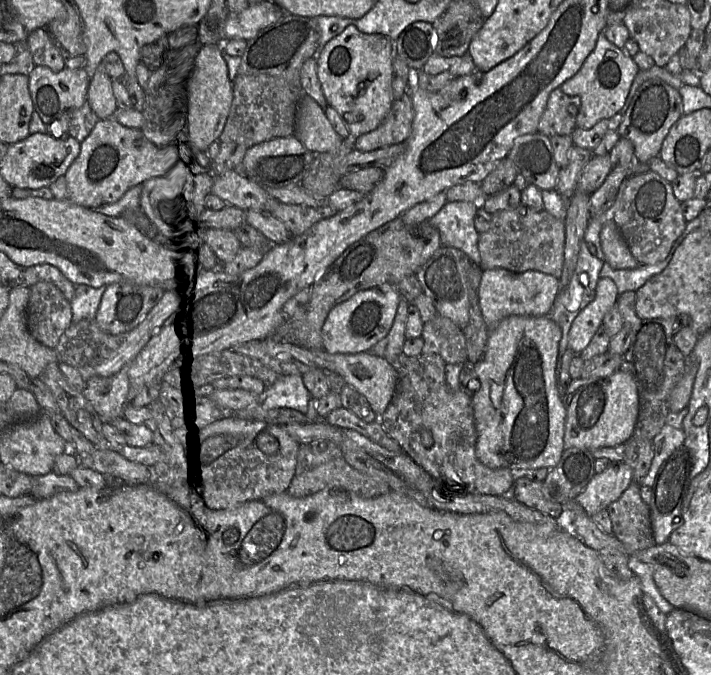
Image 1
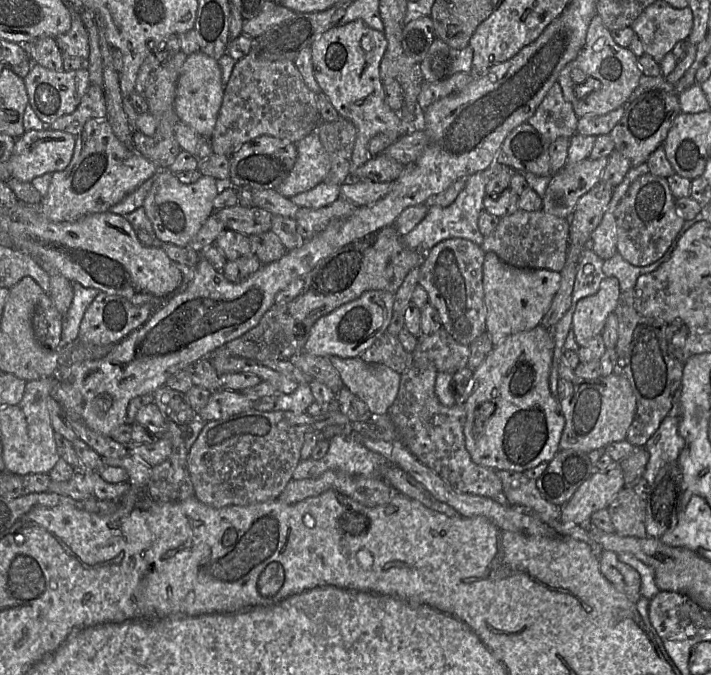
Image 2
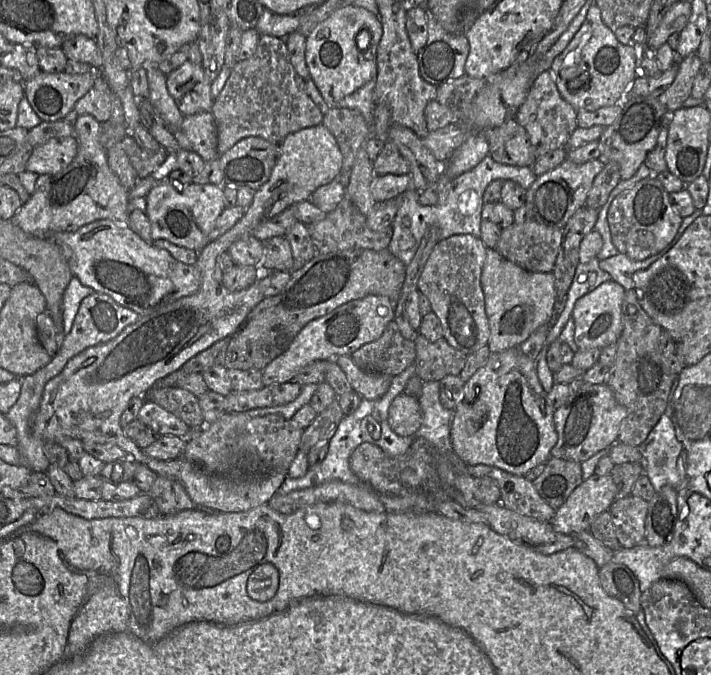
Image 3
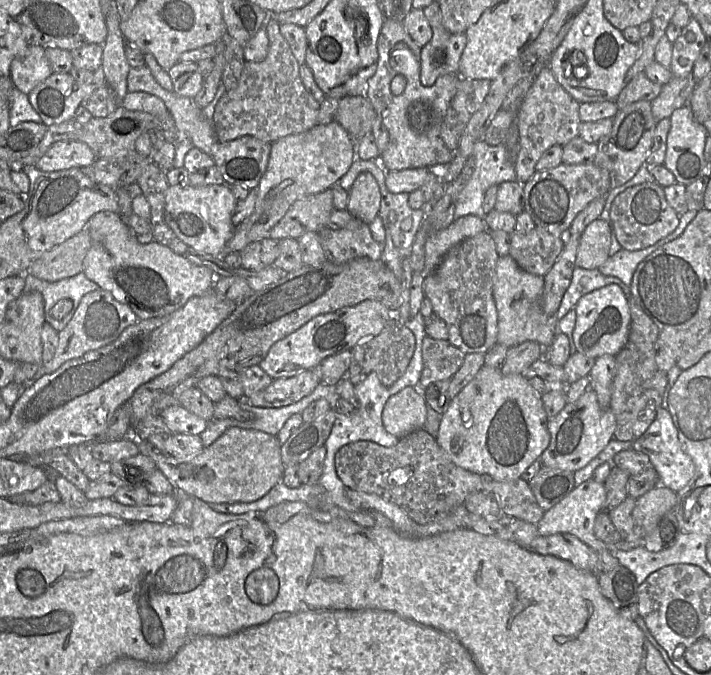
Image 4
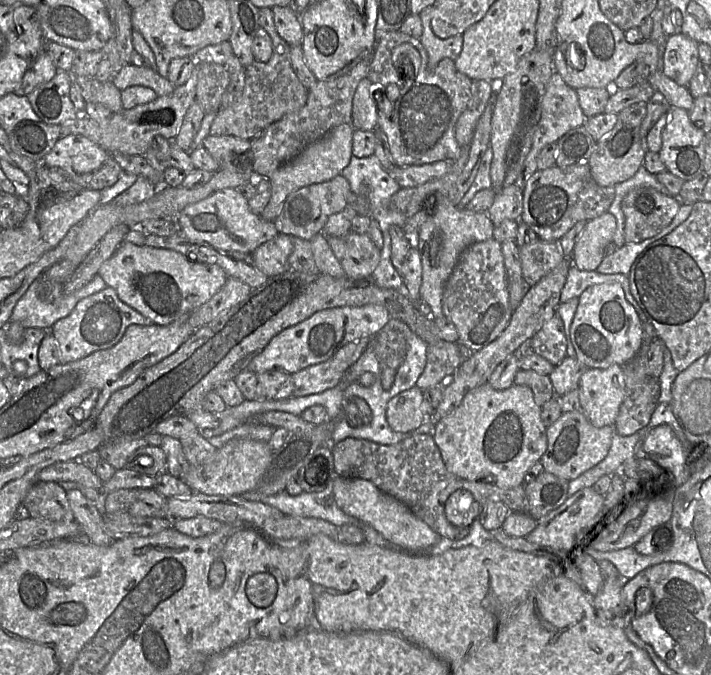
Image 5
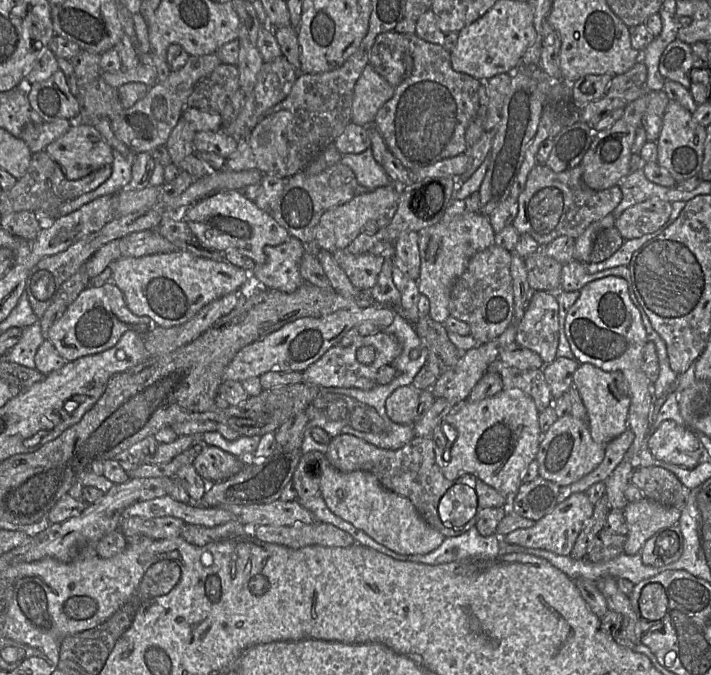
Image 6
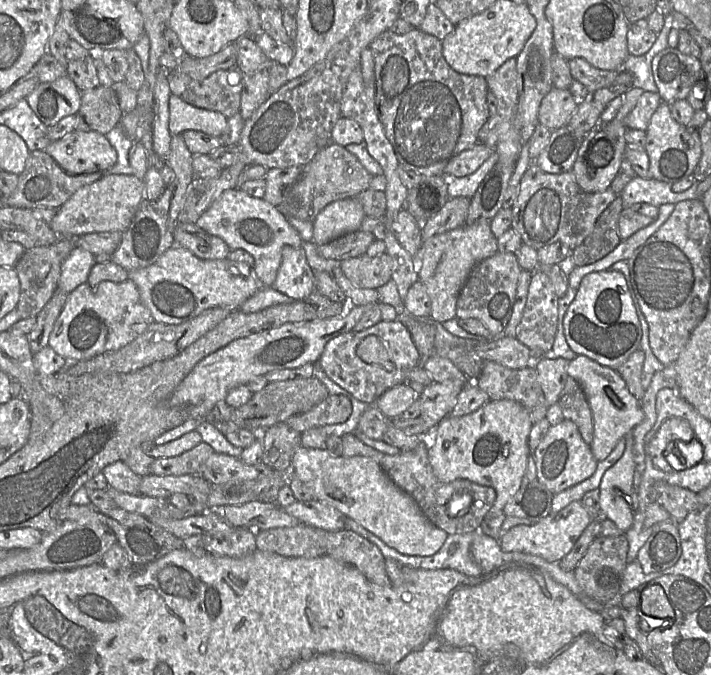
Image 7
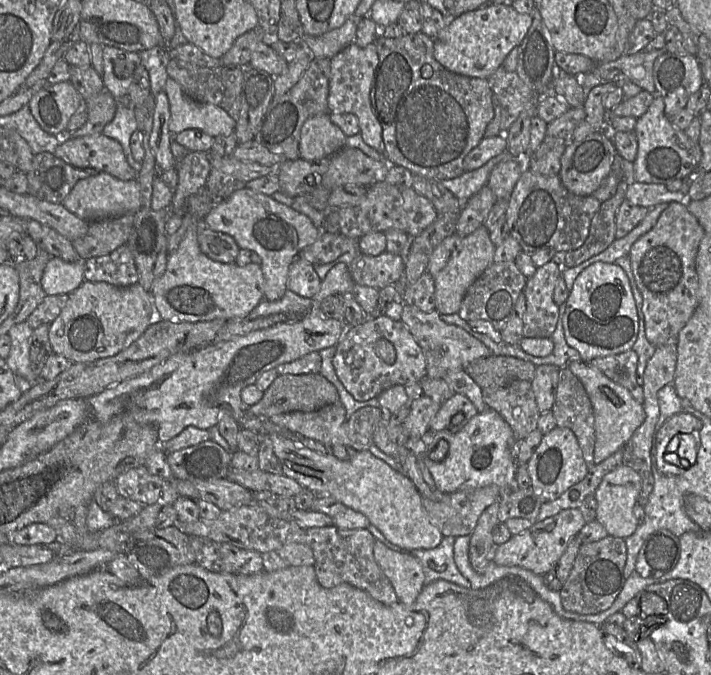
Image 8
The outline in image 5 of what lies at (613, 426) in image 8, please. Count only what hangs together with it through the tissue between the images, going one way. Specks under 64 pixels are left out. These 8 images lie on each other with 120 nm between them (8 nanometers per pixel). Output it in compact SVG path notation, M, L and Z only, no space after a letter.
M622 366L588 368L580 378L578 391L581 410L593 426L614 424L625 398Z

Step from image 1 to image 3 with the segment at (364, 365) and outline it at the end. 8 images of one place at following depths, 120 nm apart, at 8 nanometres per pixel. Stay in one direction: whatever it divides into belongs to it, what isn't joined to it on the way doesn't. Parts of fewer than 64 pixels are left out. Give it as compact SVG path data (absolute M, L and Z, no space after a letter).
M341 355L333 360L345 373L353 391L362 398L371 401L378 400L388 391L391 376L360 369L351 355Z

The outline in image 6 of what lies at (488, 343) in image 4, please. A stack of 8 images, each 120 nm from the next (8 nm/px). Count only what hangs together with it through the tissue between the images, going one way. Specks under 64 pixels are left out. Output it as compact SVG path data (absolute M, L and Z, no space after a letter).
M496 244L477 252L452 287L449 313L454 318L466 322L470 326L470 335L479 343L495 339L513 322L512 253Z

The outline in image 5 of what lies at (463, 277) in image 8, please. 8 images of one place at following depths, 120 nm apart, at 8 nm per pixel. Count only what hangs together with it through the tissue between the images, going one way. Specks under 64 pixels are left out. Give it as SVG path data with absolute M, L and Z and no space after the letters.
M444 197L439 210L423 223L414 235L414 245L422 262L420 298L429 305L434 320L444 316L443 289L460 255L469 245L493 238L494 228L495 225L487 212L474 212L454 206L448 197Z

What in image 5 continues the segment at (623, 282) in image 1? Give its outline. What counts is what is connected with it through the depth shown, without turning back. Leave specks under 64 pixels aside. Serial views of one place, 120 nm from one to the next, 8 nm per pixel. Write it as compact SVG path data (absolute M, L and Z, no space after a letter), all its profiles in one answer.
M649 238L640 243L625 243L615 251L607 253L596 271L601 274L623 274L628 276L635 259L657 240Z

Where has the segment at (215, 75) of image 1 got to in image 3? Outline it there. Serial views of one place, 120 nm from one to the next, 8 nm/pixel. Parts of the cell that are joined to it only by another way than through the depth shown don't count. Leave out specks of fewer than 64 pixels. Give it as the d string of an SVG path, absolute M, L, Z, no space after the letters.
M187 60L169 73L166 80L168 91L184 116L211 111L214 104L212 82L202 65Z

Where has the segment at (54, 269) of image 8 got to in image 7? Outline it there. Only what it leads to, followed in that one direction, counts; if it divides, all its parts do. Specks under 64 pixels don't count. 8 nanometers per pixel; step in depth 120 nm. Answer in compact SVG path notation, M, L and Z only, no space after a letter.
M76 246L61 266L57 289L70 293L87 282L90 270L95 263L95 255Z

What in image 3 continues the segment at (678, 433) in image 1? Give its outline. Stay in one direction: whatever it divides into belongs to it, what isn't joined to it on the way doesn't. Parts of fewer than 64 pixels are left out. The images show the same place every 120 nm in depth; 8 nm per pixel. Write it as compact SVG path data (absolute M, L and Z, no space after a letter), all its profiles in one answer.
M663 414L638 449L643 457L643 470L655 491L665 485L677 488L680 484L678 458L682 444L676 438L673 422Z

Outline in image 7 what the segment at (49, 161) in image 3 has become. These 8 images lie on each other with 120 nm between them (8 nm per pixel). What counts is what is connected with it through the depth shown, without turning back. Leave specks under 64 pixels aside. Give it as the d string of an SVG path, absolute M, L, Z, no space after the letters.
M74 130L46 147L60 167L71 175L105 171L117 162L117 152L104 134Z

